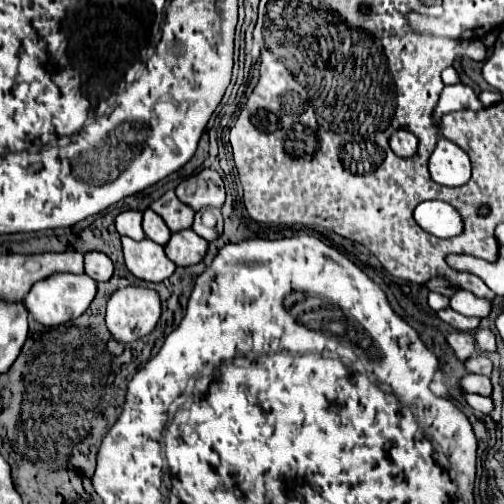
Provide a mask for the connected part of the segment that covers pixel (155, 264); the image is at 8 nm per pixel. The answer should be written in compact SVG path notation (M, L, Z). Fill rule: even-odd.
M122 236L122 248L124 248L126 268L140 280L162 282L170 278L176 270L174 262L166 258L164 246L152 242L150 238L136 242L132 238Z

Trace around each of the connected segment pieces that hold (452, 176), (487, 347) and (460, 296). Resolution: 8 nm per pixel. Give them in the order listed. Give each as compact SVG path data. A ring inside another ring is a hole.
M440 140L430 158L430 174L438 184L462 186L470 178L468 154L456 144Z
M478 328L478 330L474 332L474 338L476 338L476 346L480 348L480 352L488 354L488 352L494 352L494 350L496 350L496 336L494 336L490 330Z
M458 290L456 294L450 296L450 308L464 314L464 316L478 316L486 318L490 314L490 302L484 298L478 298L466 290Z

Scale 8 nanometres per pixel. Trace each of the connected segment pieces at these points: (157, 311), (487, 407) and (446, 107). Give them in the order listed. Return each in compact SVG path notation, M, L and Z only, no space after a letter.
M126 286L108 300L106 326L120 342L132 342L146 336L162 314L158 292L146 286Z
M462 394L464 400L468 402L470 408L478 410L478 412L484 412L484 414L490 414L492 412L492 400L486 398L486 396L478 396L478 394Z
M454 84L454 86L444 86L442 96L438 100L436 106L436 118L446 114L446 112L454 112L454 110L480 110L482 104L478 100L478 94L466 86L466 84Z

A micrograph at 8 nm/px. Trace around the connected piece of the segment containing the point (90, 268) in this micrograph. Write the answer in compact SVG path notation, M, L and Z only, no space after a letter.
M86 252L84 254L84 272L96 282L108 280L112 276L114 264L104 252Z

